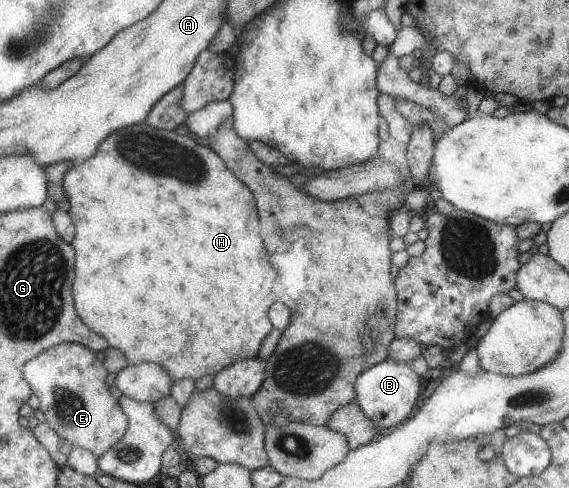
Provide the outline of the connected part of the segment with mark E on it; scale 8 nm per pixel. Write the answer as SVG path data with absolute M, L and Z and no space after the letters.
M63 343L59 346L51 346L45 350L39 358L33 358L23 368L23 378L29 382L33 394L39 401L38 409L43 413L48 428L57 434L60 442L86 448L96 454L103 456L111 450L111 446L122 440L123 433L128 428L127 416L121 412L118 400L109 392L105 378L109 371L104 362L97 358L94 350L79 343Z

